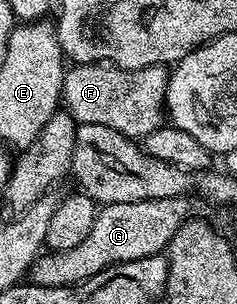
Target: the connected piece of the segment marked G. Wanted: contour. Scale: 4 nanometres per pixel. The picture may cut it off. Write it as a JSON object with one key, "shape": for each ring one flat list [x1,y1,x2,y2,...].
{"shape":[[181,197,101,206,96,212,96,220,90,233,75,249,48,251,36,256,36,261,30,268,31,282,51,287,74,287,115,263,138,261,142,257,161,254,174,233,189,218,188,201]]}

